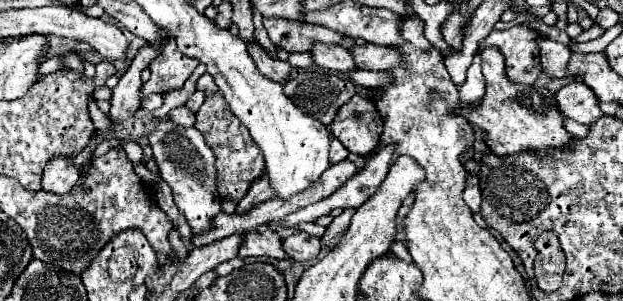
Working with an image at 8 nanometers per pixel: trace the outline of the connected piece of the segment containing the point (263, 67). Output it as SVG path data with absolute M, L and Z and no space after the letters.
M248 45L248 51L250 51L250 57L254 59L258 71L264 73L264 77L268 77L270 81L284 83L288 79L288 75L292 73L290 63L280 61L280 59L270 59L260 45Z

